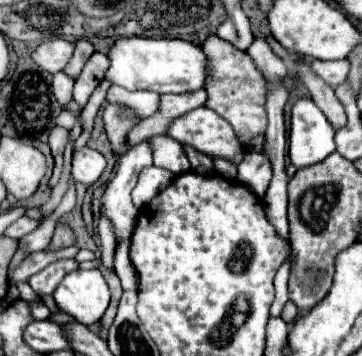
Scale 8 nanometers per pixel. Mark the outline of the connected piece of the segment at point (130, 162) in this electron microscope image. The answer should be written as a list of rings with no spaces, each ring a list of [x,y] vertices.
[[[144,139],[142,143],[130,147],[124,153],[124,157],[118,161],[116,177],[106,187],[106,203],[102,207],[104,207],[104,215],[112,219],[118,239],[128,239],[136,225],[138,209],[134,207],[130,193],[144,165],[152,165],[150,139]]]

